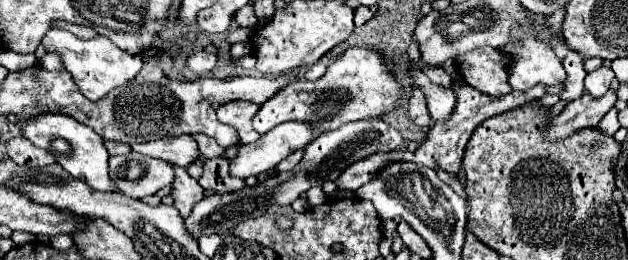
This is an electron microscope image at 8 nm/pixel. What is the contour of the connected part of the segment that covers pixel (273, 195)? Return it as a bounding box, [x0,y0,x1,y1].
[185,118,403,238]

